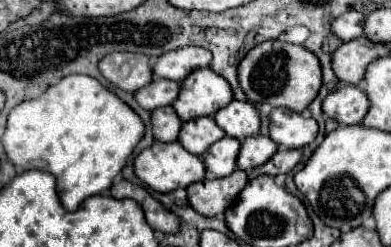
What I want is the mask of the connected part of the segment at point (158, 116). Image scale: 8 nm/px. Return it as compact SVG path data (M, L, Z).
M172 106L156 108L152 112L152 130L154 130L156 140L176 142L178 134L180 134L180 128L182 128L182 120Z

